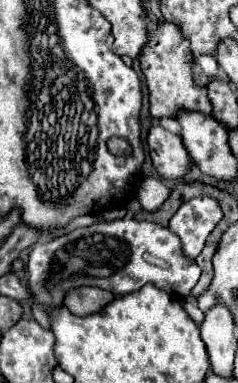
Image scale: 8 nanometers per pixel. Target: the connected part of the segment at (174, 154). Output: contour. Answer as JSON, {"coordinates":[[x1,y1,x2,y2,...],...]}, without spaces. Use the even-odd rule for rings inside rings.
{"coordinates":[[153,125,149,135,149,153,153,159,153,167,163,179,181,179,191,169,191,157,183,147,181,137,169,133,161,125]]}

